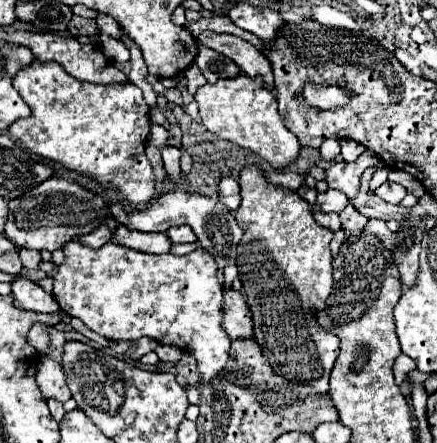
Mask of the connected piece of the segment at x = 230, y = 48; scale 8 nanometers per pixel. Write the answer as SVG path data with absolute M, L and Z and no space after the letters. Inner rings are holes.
M202 32L198 38L198 44L212 48L224 56L228 56L230 60L234 60L238 64L238 68L242 72L246 72L248 76L256 78L262 76L266 82L268 90L274 90L274 80L272 80L272 68L268 64L268 58L264 58L264 54L260 50L256 50L250 42L232 36L232 34L218 34L218 32Z

